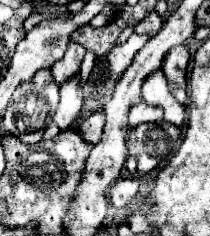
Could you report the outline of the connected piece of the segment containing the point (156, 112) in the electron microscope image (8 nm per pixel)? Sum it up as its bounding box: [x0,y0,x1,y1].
[130,102,162,128]

